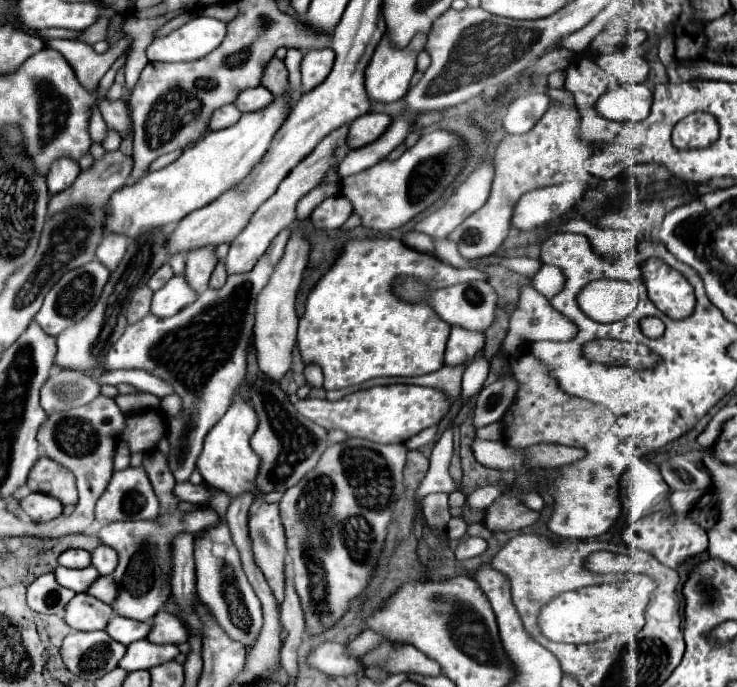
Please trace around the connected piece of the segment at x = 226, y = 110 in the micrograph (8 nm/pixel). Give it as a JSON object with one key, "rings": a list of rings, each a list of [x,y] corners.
{"rings":[[[224,105],[218,111],[214,111],[212,121],[210,121],[210,129],[218,131],[218,129],[226,129],[230,125],[234,125],[240,119],[240,111],[234,105]]]}

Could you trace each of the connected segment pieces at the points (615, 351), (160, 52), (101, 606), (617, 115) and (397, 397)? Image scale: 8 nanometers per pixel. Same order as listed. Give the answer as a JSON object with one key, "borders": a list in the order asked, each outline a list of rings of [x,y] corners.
{"borders":[[[[598,339],[590,341],[582,347],[582,353],[590,361],[600,361],[604,365],[628,365],[634,369],[646,369],[654,367],[660,359],[654,355],[646,345],[634,345],[624,341],[612,341],[612,339]]],[[[194,17],[168,37],[156,39],[146,49],[150,61],[194,61],[214,51],[226,35],[226,23],[212,17]]],[[[78,593],[66,607],[66,623],[78,631],[104,629],[112,615],[114,611],[110,605],[88,593]]],[[[618,85],[596,103],[596,113],[610,121],[646,119],[652,107],[652,91],[646,85]]],[[[386,385],[370,387],[350,393],[340,401],[328,399],[298,399],[290,395],[292,405],[306,419],[322,425],[324,429],[342,429],[350,437],[362,437],[374,443],[406,443],[422,429],[438,423],[448,413],[448,399],[440,389],[418,385]]]]}

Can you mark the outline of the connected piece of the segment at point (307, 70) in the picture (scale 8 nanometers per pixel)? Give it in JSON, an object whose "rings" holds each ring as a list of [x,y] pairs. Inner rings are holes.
{"rings":[[[330,47],[308,51],[302,59],[302,91],[312,91],[332,71],[334,51]]]}

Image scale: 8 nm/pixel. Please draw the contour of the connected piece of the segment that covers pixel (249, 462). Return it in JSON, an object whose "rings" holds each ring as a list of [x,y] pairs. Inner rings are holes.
{"rings":[[[236,395],[234,403],[226,411],[226,415],[208,431],[208,435],[204,439],[202,453],[196,461],[200,475],[204,477],[204,481],[210,487],[216,487],[230,497],[240,497],[244,493],[254,493],[256,497],[264,495],[256,487],[260,457],[250,447],[250,435],[254,435],[256,427],[258,427],[256,411],[246,401],[242,401],[240,395]]]}

